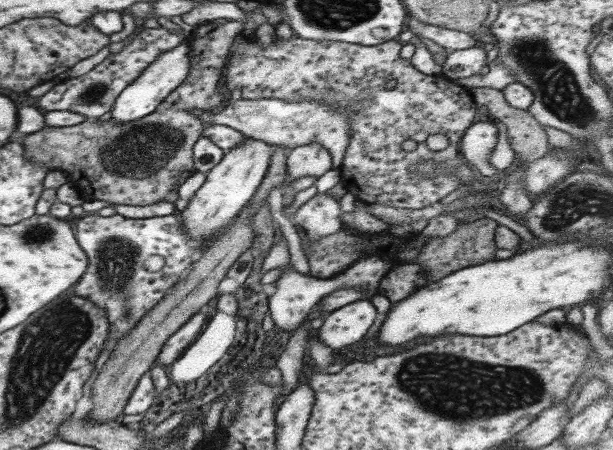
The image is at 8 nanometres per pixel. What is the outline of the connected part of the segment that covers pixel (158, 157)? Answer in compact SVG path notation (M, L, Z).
M217 24L215 31L217 35L209 31L203 37L189 41L191 58L187 77L149 115L124 124L116 124L113 120L85 119L66 128L43 126L20 139L24 157L48 170L60 170L66 183L80 193L82 201L99 199L119 205L174 203L177 188L194 172L192 145L206 125L190 113L190 109L211 112L210 109L223 101L219 91L221 83L217 79L228 59L231 29Z

